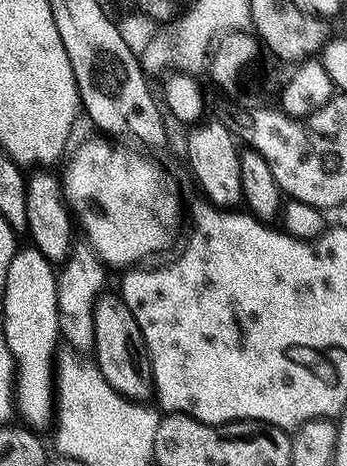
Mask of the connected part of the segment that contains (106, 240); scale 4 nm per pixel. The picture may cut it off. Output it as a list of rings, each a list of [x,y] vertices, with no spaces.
[[[97,136],[98,138],[90,138],[87,142],[82,142],[78,147],[73,147],[72,153],[65,159],[66,167],[60,171],[60,181],[62,185],[62,195],[65,198],[66,205],[72,208],[73,215],[76,217],[77,225],[82,225],[85,241],[92,244],[92,248],[101,256],[102,261],[107,267],[122,266],[121,268],[129,267],[131,264],[138,264],[141,258],[150,258],[153,254],[162,254],[174,242],[174,237],[178,234],[178,221],[182,218],[182,202],[178,199],[178,186],[174,183],[174,178],[170,174],[162,174],[162,166],[158,162],[153,162],[146,153],[141,149],[129,150],[126,146],[117,146],[117,141],[111,140],[106,136]]]

